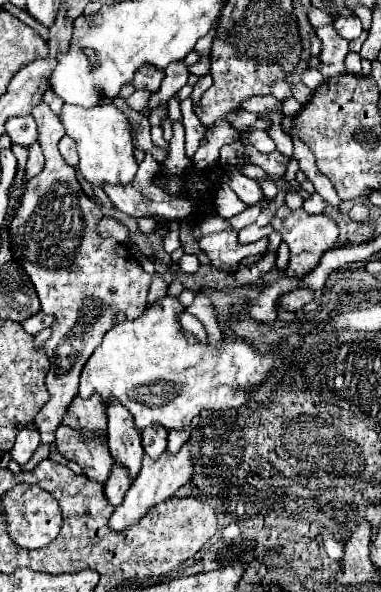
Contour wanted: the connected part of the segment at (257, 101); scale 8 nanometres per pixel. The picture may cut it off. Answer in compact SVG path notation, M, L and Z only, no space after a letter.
M251 96L241 102L241 108L253 114L267 114L271 110L281 110L281 102L273 96Z

